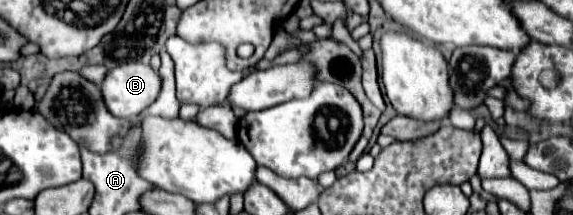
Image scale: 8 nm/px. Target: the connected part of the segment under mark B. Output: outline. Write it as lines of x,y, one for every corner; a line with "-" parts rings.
129,62
109,70
103,84
99,84
99,90
113,116
133,120
155,102
161,90
161,78
151,66

